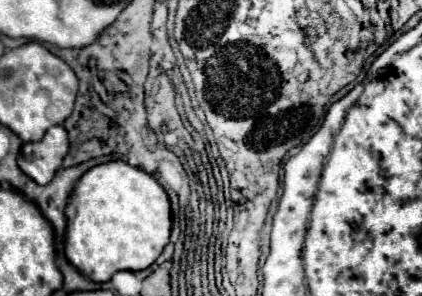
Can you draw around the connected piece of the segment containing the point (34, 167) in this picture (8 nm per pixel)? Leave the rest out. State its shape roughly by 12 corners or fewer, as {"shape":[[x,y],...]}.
{"shape":[[62,125],[24,143],[18,167],[38,185],[50,183],[68,153]]}

